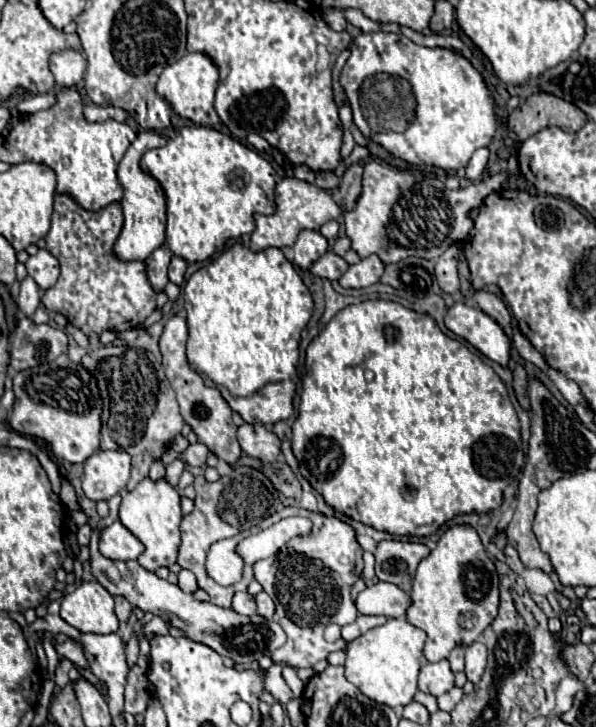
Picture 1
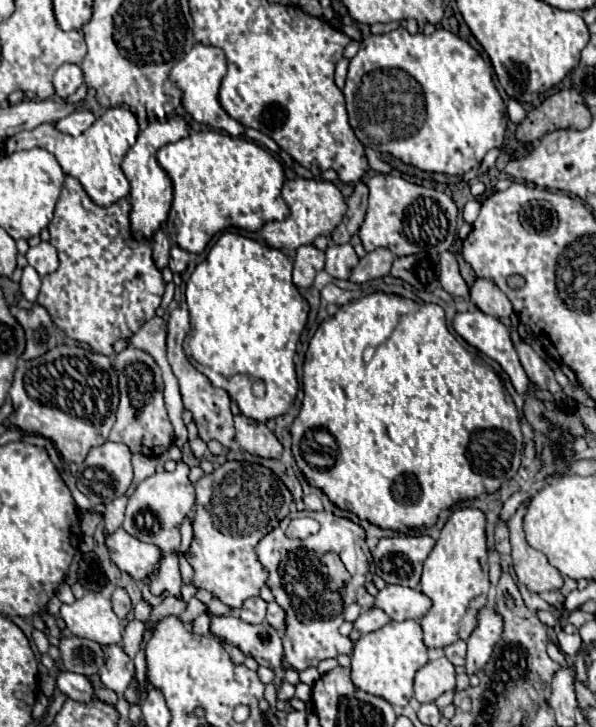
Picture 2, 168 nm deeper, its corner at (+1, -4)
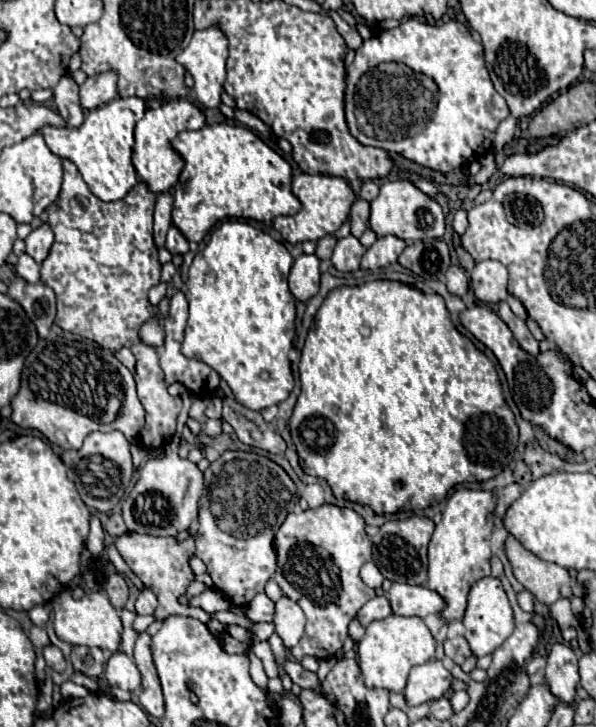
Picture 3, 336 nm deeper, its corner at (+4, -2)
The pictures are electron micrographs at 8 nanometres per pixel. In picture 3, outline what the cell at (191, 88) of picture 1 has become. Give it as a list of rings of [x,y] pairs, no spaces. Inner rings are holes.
[[[217,27],[195,31],[191,43],[177,55],[177,63],[187,69],[193,77],[193,93],[197,101],[207,109],[217,109],[221,105],[221,91],[225,81],[225,61],[227,61],[227,39]]]

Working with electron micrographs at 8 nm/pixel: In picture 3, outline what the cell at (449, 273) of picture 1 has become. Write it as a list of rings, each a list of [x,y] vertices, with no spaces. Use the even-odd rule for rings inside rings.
[[[451,265],[445,273],[445,285],[449,289],[449,293],[457,295],[457,297],[463,297],[467,291],[469,291],[469,275],[463,267],[459,265]]]

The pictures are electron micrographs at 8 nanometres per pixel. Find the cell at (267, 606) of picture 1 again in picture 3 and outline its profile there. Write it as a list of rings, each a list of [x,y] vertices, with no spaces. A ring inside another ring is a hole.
[[[281,597],[275,603],[275,633],[281,637],[283,645],[287,649],[295,647],[303,635],[303,627],[305,627],[306,617],[303,611],[299,609],[299,605],[287,597]]]

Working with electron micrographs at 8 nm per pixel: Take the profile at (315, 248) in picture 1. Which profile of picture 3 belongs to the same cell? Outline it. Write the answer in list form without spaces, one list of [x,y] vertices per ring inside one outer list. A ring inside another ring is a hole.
[[[299,255],[289,273],[289,289],[295,299],[309,301],[319,291],[319,259],[315,255]]]

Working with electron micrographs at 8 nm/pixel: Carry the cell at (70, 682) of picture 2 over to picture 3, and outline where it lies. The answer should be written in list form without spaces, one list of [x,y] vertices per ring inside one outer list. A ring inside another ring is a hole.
[[[49,645],[43,649],[43,655],[45,655],[45,661],[47,665],[57,671],[57,673],[63,673],[65,671],[65,659],[63,659],[63,653],[55,647],[55,645]]]

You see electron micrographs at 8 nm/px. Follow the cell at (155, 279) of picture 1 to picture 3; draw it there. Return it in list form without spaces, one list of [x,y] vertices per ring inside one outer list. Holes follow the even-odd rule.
[[[171,193],[159,195],[155,205],[155,225],[153,225],[153,237],[157,249],[165,245],[165,233],[171,227],[171,209],[173,209],[173,195]]]

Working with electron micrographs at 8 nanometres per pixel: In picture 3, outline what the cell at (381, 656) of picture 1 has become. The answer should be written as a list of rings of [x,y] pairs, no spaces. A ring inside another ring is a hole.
[[[389,615],[381,621],[373,621],[363,639],[357,643],[359,667],[367,687],[383,687],[393,693],[403,693],[407,685],[407,675],[413,665],[427,663],[435,655],[435,639],[419,617],[399,617]]]

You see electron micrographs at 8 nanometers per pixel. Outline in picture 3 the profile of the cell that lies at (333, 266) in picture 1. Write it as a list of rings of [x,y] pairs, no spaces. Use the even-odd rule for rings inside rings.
[[[353,235],[339,239],[335,245],[335,251],[331,255],[331,263],[335,265],[337,271],[349,273],[349,271],[357,271],[359,269],[359,259],[365,253],[365,247],[359,243],[359,239],[355,239]]]

